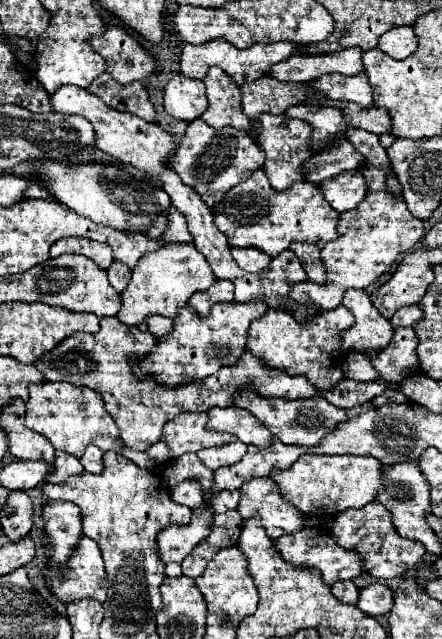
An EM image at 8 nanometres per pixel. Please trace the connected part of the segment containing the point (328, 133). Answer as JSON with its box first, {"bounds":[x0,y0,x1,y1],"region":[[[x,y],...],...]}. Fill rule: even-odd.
{"bounds":[285,104,347,148],"region":[[[297,104],[291,106],[291,110],[285,112],[291,118],[299,118],[311,124],[315,130],[315,142],[319,142],[319,148],[325,148],[325,144],[347,130],[347,122],[341,108],[335,106],[315,106],[315,104]]]}

